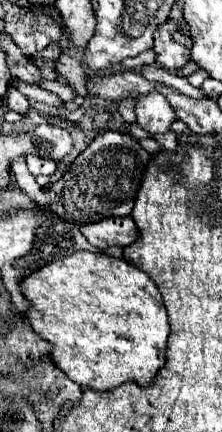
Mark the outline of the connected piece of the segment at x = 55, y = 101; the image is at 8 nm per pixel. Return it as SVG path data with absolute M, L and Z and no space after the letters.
M18 82L16 86L18 86L18 90L20 90L28 100L44 102L44 104L56 106L56 108L64 108L64 102L62 102L56 94L52 94L52 92L44 90L44 88L40 88L40 86L30 86L30 84L26 84L26 82Z

